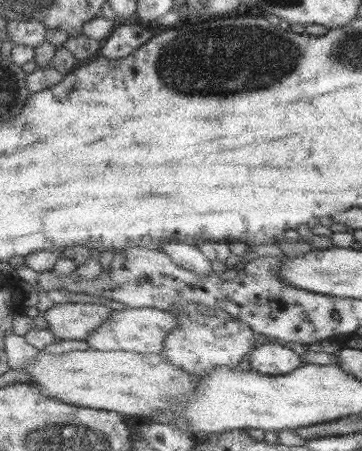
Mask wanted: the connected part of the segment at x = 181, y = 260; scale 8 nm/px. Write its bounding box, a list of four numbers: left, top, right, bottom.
[161,241,214,275]

